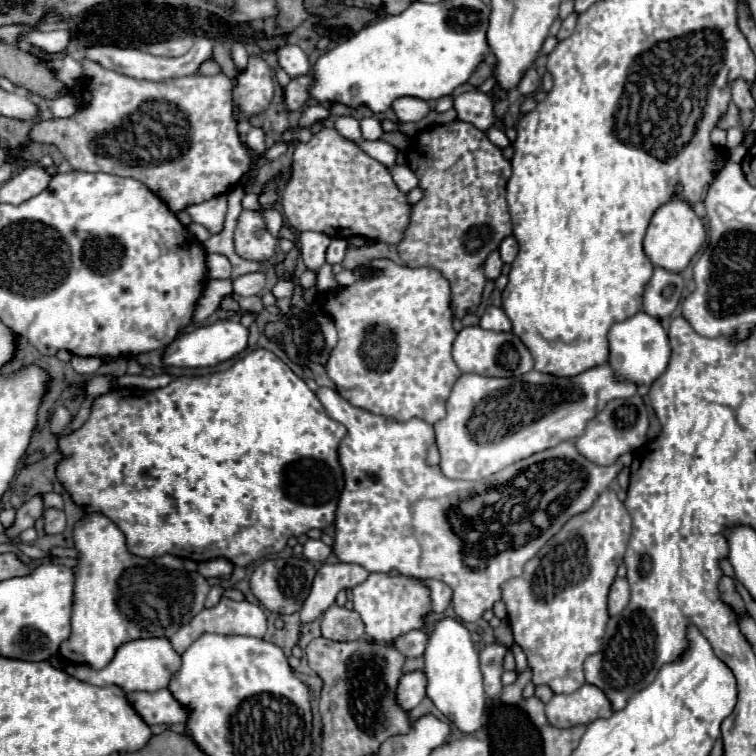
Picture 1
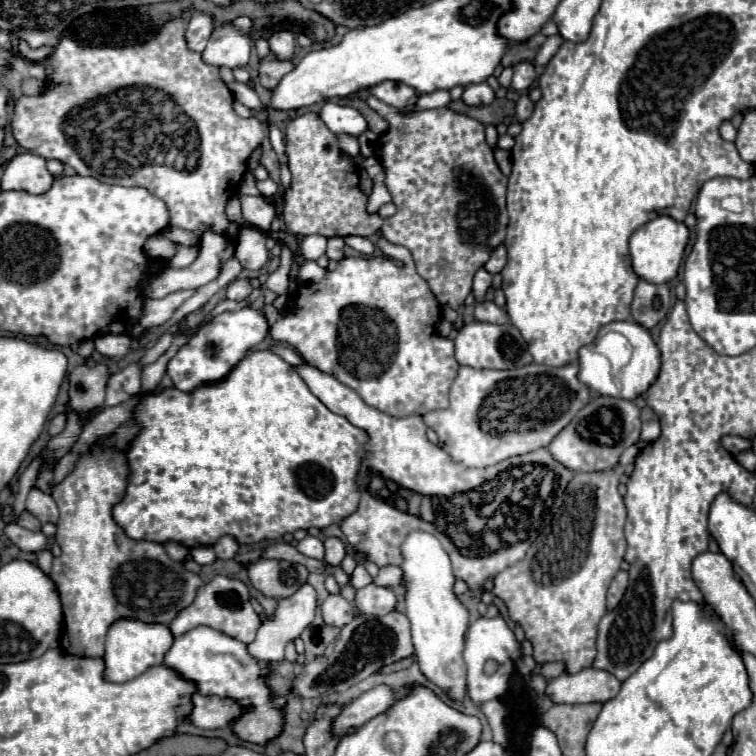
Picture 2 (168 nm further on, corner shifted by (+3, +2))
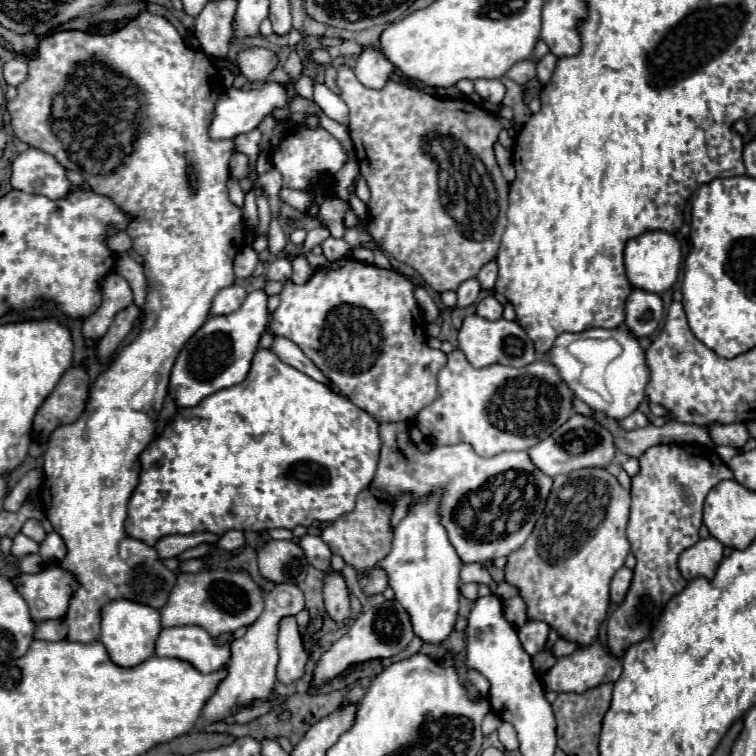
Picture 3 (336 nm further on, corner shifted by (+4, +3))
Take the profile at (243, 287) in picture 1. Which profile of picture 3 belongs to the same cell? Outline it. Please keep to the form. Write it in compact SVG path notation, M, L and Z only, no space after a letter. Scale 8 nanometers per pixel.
M228 286L228 288L222 288L216 296L214 296L214 302L212 302L212 308L210 308L210 316L218 316L218 314L230 314L234 310L238 310L242 306L246 298L246 290L242 286Z

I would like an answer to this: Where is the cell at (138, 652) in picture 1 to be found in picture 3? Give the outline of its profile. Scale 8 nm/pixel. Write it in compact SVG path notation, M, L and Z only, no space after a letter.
M118 598L102 606L100 614L102 614L100 642L106 646L114 664L130 668L130 666L138 666L138 662L144 662L154 654L154 642L158 638L158 630L162 630L158 610L146 604L138 604L134 600Z

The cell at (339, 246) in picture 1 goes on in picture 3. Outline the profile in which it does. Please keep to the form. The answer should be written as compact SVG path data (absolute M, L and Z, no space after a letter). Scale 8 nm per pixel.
M328 238L328 240L324 240L322 242L322 250L324 250L324 256L330 260L330 262L334 262L334 260L338 260L338 258L344 258L346 256L346 252L350 250L350 246L344 242L344 240L338 240L338 238Z

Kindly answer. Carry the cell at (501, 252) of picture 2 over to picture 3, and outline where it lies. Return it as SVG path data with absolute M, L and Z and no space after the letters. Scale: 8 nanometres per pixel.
M488 262L486 266L482 266L482 270L478 272L476 280L480 282L480 286L484 290L492 290L494 288L494 282L496 282L496 276L498 276L498 266L496 262Z

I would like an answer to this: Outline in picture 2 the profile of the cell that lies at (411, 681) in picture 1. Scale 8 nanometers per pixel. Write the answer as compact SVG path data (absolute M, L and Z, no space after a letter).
M379 685L379 687L363 693L361 697L357 697L349 703L349 707L343 711L343 715L339 715L339 719L335 723L335 733L343 735L343 731L347 727L365 725L369 719L387 713L395 701L397 701L397 695L389 685Z

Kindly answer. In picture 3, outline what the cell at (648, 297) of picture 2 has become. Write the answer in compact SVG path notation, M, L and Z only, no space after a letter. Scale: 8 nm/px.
M634 288L626 300L624 310L626 310L626 320L624 320L626 328L636 338L642 338L642 336L650 336L658 328L664 306L658 294L650 294Z

